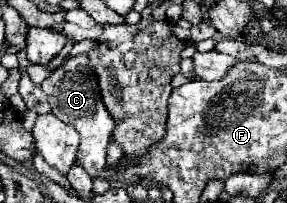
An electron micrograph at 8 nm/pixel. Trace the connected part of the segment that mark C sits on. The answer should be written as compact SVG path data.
M76 54L70 56L62 66L58 66L42 84L44 92L48 94L48 102L52 106L52 114L58 116L62 122L74 124L74 128L80 134L80 146L76 152L76 164L82 166L88 174L98 176L104 170L106 164L106 146L112 140L114 132L114 118L106 110L102 96L100 96L100 86L94 74L94 68L90 64L88 54Z

